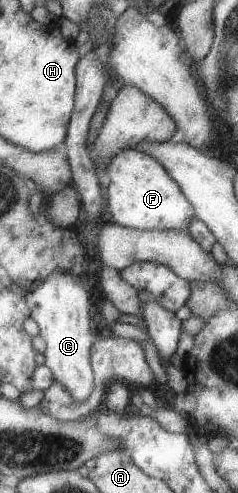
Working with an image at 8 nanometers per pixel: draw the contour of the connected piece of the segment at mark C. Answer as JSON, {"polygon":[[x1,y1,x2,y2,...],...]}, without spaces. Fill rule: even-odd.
{"polygon":[[56,273,27,298,32,306,33,317,42,328,40,336,45,340,47,349,46,365,53,369,56,382,65,385,75,400,87,402,96,392,97,378,93,356,93,302,91,294,83,288,78,275]]}

